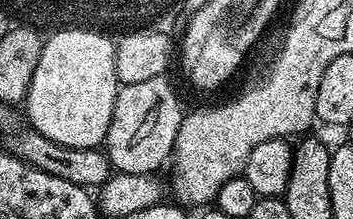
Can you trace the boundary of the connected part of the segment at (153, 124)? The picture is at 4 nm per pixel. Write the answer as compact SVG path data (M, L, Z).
M161 77L120 86L105 143L107 158L118 173L155 174L158 166L172 157L185 107L167 81L166 77Z

